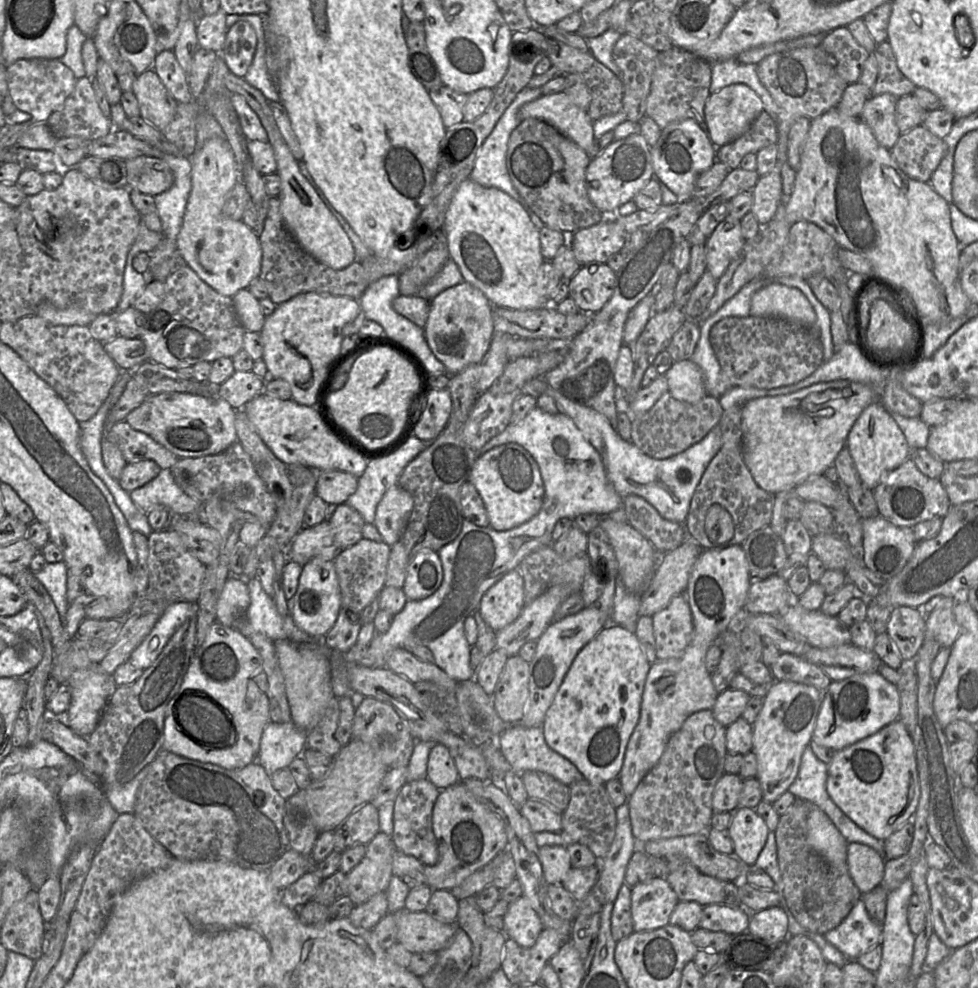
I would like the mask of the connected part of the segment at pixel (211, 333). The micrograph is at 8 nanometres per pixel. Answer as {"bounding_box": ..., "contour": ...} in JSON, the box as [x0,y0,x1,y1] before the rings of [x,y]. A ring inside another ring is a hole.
{"bounding_box":[139,264,246,369],"contour":[[[187,264],[179,265],[165,280],[165,294],[161,303],[145,314],[139,338],[144,342],[149,361],[170,369],[192,367],[222,357],[232,358],[243,349],[246,330],[238,319],[231,297],[223,296],[206,284]]]}

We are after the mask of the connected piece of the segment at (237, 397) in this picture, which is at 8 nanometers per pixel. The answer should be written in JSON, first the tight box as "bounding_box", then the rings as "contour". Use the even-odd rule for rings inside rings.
{"bounding_box":[215,371,265,410],"contour":[[[235,371],[230,378],[215,387],[215,395],[227,401],[235,410],[239,410],[260,394],[265,384],[265,380],[252,371]]]}

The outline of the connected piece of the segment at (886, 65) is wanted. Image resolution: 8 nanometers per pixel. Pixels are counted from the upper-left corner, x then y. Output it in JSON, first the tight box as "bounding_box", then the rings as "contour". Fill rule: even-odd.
{"bounding_box":[871,41,916,98],"contour":[[[884,41],[877,44],[874,53],[878,63],[878,76],[871,95],[888,93],[899,98],[912,94],[916,85],[899,70],[890,43]]]}

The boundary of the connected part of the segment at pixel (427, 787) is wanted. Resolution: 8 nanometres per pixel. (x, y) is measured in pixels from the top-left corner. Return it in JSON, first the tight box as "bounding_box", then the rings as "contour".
{"bounding_box":[391,779,440,866],"contour":[[[428,779],[413,780],[402,786],[393,801],[393,833],[391,838],[396,850],[415,857],[426,866],[435,865],[439,860],[432,820],[434,804],[439,793],[440,790]]]}

